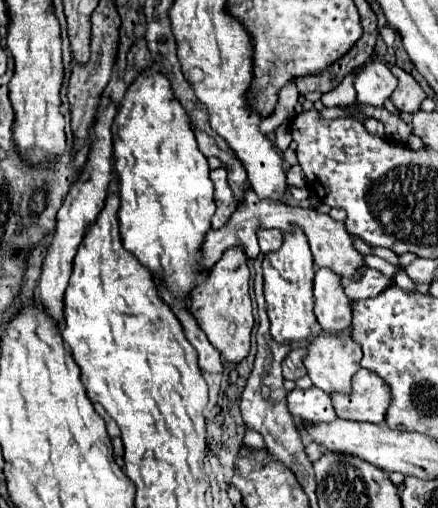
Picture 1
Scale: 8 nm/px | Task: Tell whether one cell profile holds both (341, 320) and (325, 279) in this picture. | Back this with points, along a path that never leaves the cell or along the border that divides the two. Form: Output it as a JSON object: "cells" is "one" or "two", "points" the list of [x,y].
{"cells":"one","points":[[331,325],[331,312]]}

